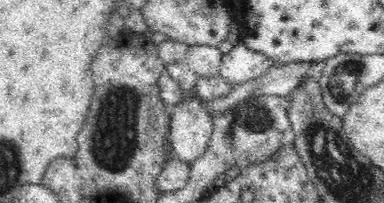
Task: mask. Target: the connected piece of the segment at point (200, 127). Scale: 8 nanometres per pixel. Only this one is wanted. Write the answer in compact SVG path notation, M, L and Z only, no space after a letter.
M187 95L169 111L172 152L179 160L191 165L196 158L203 156L213 133L214 118L208 113L208 103Z

